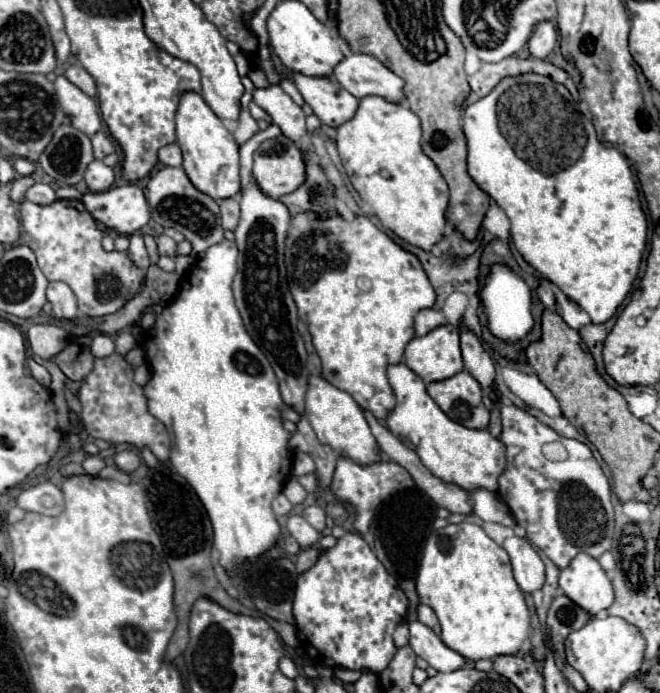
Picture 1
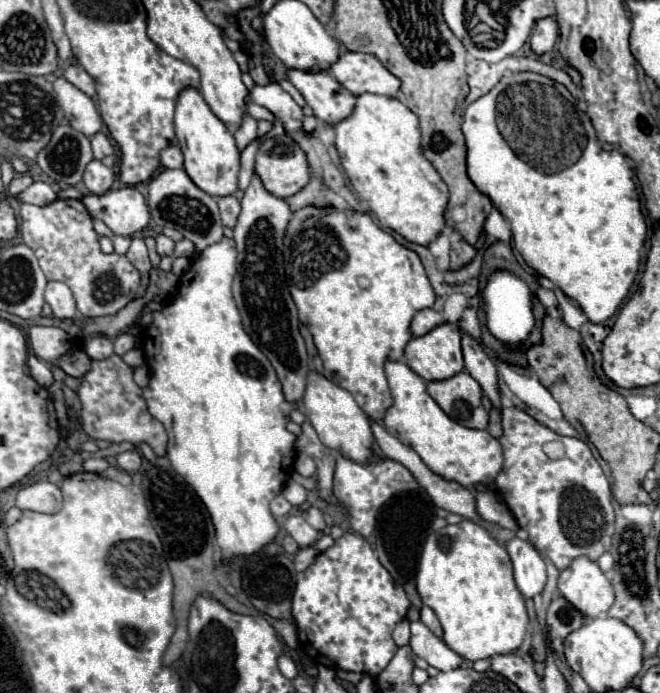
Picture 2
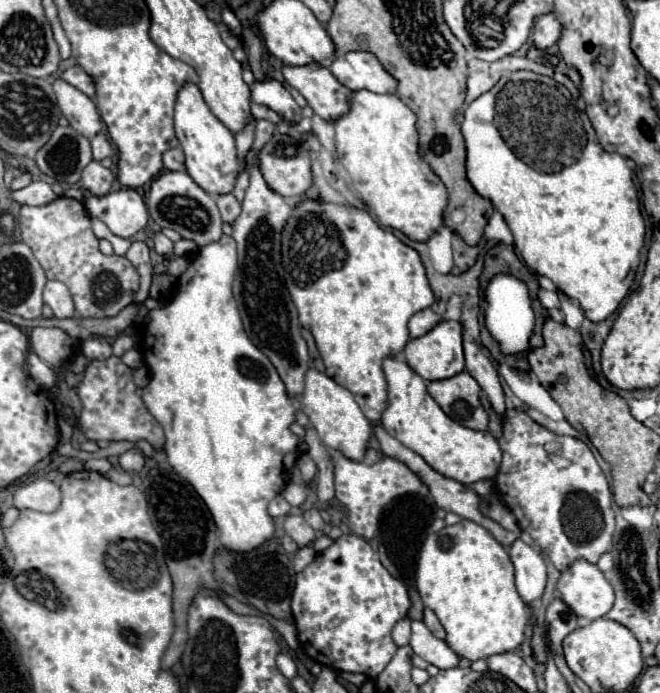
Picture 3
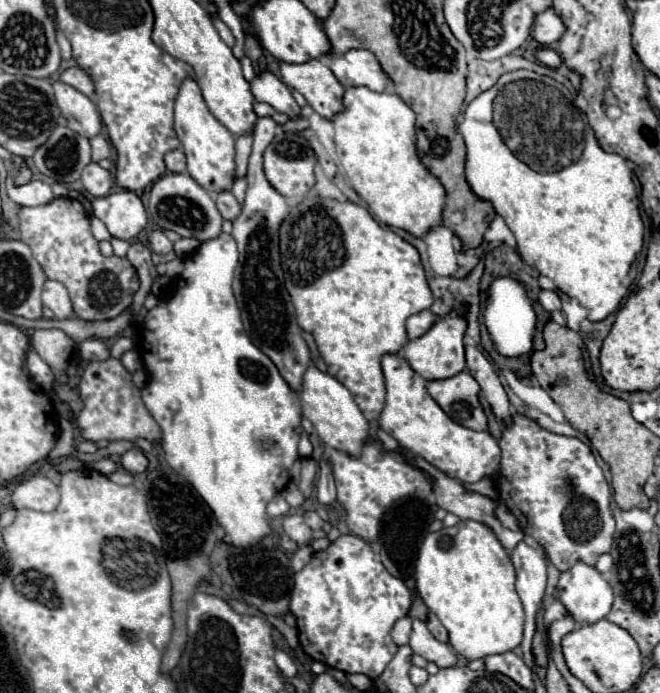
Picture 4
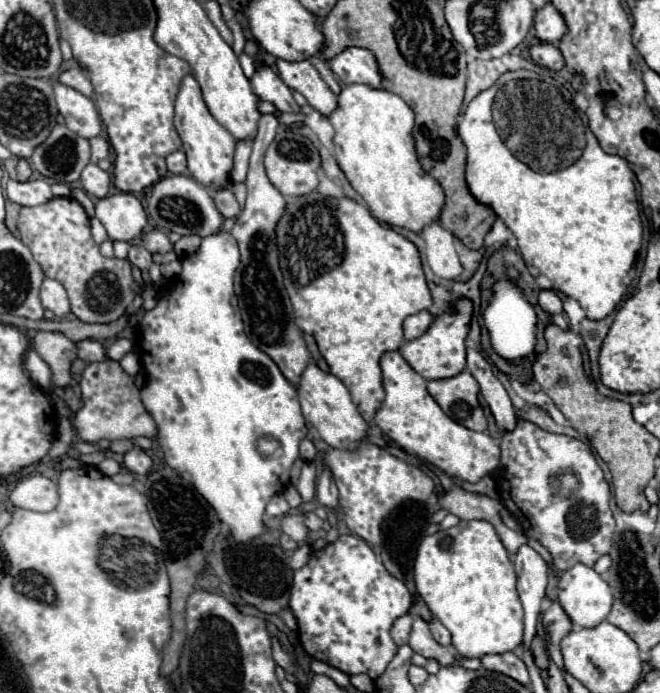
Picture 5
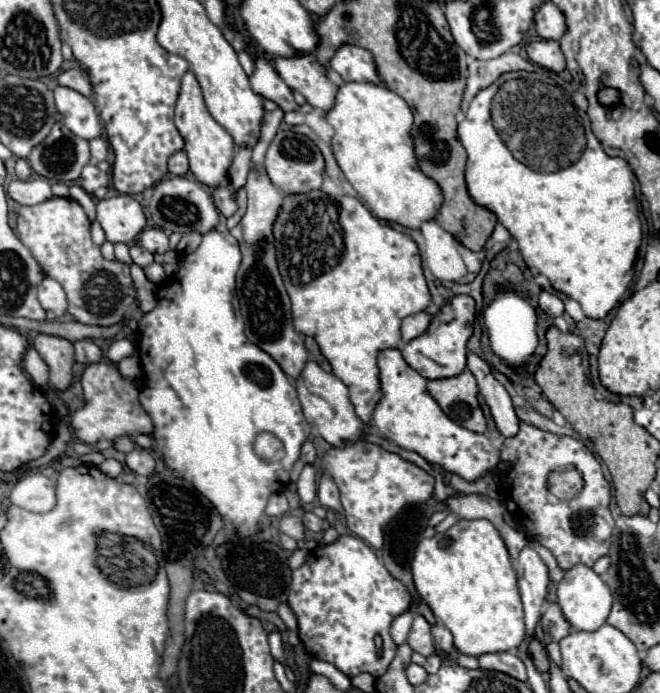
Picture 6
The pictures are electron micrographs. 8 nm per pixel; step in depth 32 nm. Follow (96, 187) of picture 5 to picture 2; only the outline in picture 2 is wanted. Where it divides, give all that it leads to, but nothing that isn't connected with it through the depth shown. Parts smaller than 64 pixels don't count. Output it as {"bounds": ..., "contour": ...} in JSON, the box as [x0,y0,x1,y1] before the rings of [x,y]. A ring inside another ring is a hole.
{"bounds":[84,160,114,194],"contour":[[[92,160],[84,170],[84,184],[92,194],[104,194],[114,182],[112,168],[106,168],[100,160]]]}

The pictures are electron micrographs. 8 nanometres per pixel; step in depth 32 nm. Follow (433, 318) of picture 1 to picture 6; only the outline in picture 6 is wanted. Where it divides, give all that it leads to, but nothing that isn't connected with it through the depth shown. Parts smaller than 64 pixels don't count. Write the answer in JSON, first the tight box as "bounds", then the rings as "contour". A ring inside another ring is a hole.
{"bounds":[402,312,432,342],"contour":[[[418,312],[418,314],[412,314],[412,316],[404,318],[402,320],[402,340],[410,342],[416,336],[424,334],[428,324],[430,324],[430,320],[432,320],[432,316],[426,314],[426,312]]]}

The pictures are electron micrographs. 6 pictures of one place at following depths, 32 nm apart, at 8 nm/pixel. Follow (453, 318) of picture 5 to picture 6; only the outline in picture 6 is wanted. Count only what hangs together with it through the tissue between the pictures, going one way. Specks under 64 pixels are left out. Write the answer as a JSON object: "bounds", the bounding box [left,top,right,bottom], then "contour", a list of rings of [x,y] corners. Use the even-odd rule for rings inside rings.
{"bounds":[400,296,474,380],"contour":[[[454,296],[450,298],[442,310],[432,318],[428,330],[406,342],[400,352],[404,356],[404,360],[426,380],[436,380],[436,378],[450,378],[450,376],[458,376],[464,368],[466,368],[466,342],[472,336],[472,326],[474,326],[474,300],[470,296]]]}

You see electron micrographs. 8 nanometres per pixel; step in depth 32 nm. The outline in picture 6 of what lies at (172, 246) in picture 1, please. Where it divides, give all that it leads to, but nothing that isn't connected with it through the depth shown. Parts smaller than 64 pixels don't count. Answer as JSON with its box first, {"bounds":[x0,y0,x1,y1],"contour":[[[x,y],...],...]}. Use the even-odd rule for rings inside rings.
{"bounds":[138,228,170,254],"contour":[[[148,228],[148,230],[144,230],[142,234],[140,234],[140,240],[138,240],[138,244],[142,246],[142,248],[146,248],[148,252],[152,252],[152,254],[164,254],[164,252],[168,252],[170,250],[170,246],[168,246],[168,236],[160,230],[160,228]]]}

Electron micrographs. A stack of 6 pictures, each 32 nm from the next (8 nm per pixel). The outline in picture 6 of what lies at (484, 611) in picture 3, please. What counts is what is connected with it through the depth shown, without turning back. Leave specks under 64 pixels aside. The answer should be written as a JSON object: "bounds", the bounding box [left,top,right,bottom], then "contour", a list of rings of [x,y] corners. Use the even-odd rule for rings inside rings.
{"bounds":[412,520,524,656],"contour":[[[458,520],[450,530],[436,532],[432,538],[422,538],[412,560],[412,578],[418,594],[430,606],[454,636],[456,652],[466,656],[482,656],[488,652],[508,652],[524,640],[524,612],[516,586],[516,572],[510,562],[504,540],[488,520]]]}

